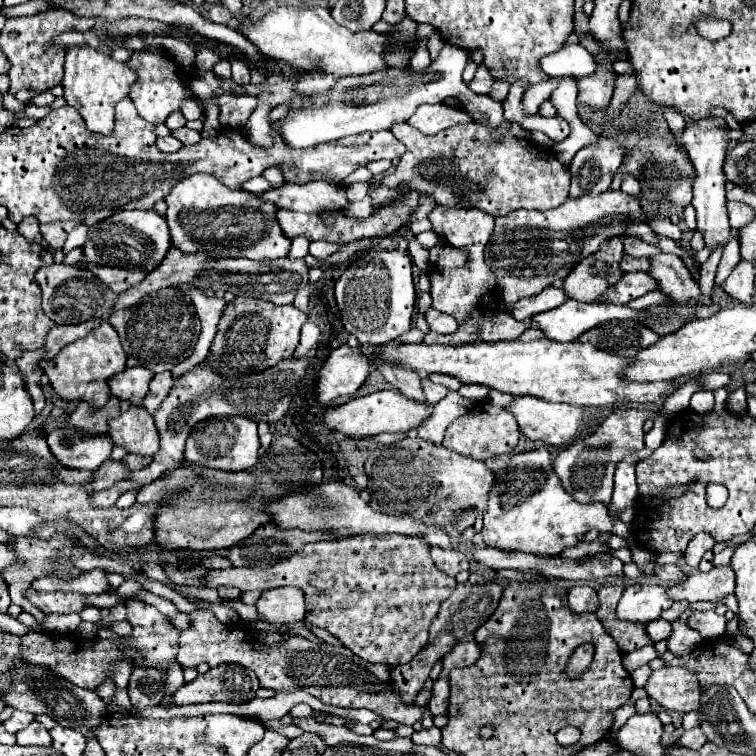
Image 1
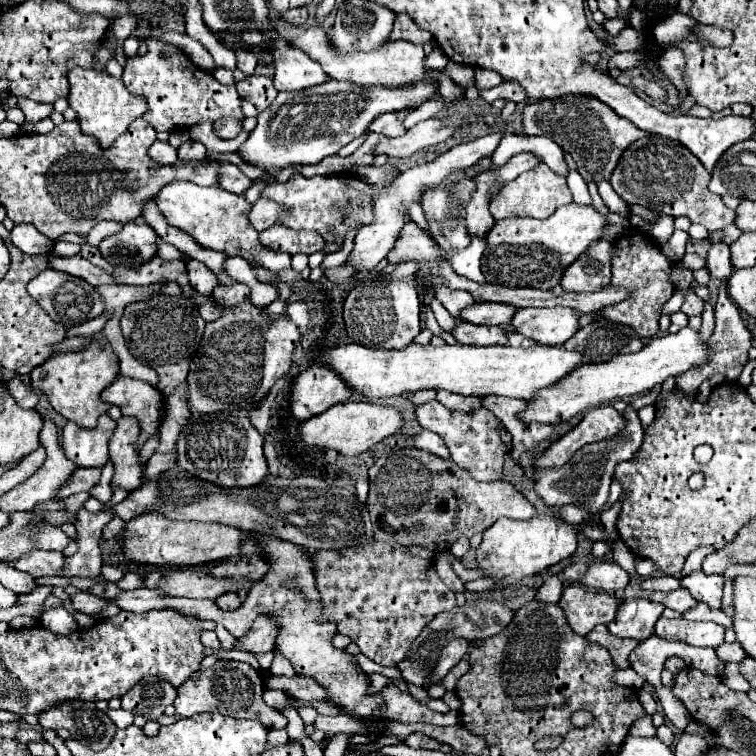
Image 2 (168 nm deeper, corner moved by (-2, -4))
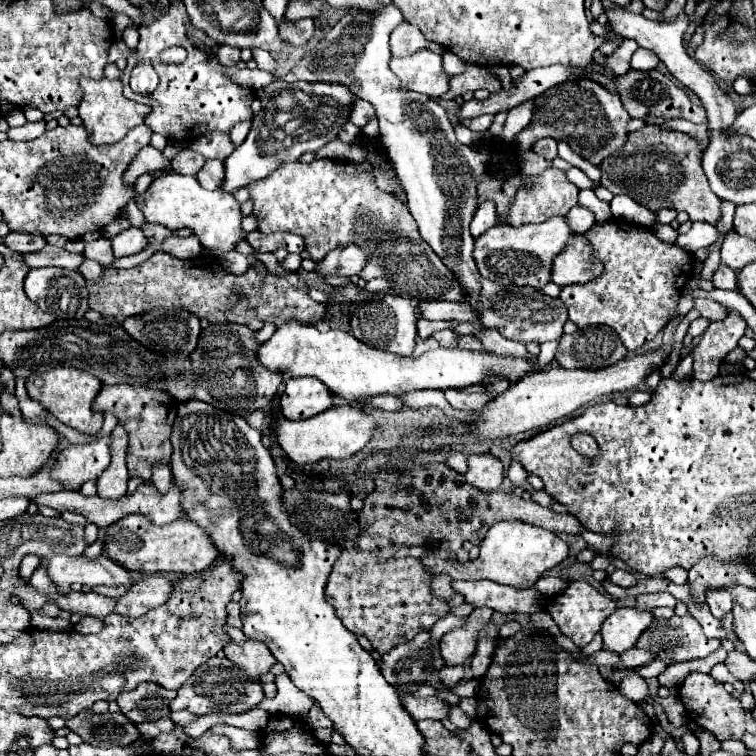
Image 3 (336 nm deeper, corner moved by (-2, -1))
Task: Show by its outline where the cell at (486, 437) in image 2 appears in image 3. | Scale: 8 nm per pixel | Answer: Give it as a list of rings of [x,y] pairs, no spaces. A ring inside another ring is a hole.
[[[489,453],[467,455],[465,481],[479,491],[495,491],[503,481],[503,463]]]

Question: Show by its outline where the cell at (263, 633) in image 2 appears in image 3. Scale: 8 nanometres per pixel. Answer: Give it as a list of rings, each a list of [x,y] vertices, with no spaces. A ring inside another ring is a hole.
[[[229,639],[229,643],[225,645],[223,651],[229,661],[243,667],[249,673],[249,677],[253,677],[253,679],[259,679],[259,675],[267,673],[269,667],[275,663],[273,653],[269,653],[269,647],[263,641],[245,639],[243,643],[237,643],[237,641]]]

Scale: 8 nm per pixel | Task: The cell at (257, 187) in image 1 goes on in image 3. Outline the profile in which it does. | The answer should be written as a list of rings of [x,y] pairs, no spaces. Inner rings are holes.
[[[205,161],[203,169],[197,173],[197,181],[201,181],[205,189],[221,189],[225,181],[223,161]]]

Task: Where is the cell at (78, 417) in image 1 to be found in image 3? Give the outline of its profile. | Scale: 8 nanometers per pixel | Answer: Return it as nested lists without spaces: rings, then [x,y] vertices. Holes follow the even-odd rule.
[[[111,435],[95,437],[89,443],[69,445],[57,455],[57,465],[51,471],[53,479],[67,487],[79,489],[85,481],[97,479],[111,461]]]

